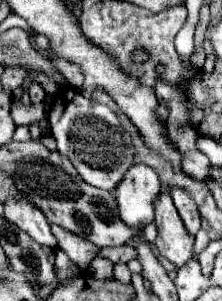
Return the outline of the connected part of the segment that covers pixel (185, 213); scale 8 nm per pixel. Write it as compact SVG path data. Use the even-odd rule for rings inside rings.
M171 186L169 194L171 194L171 198L177 206L177 212L181 214L187 230L191 230L191 234L197 234L201 228L201 218L199 218L199 210L197 210L197 204L193 202L193 198L181 186Z

